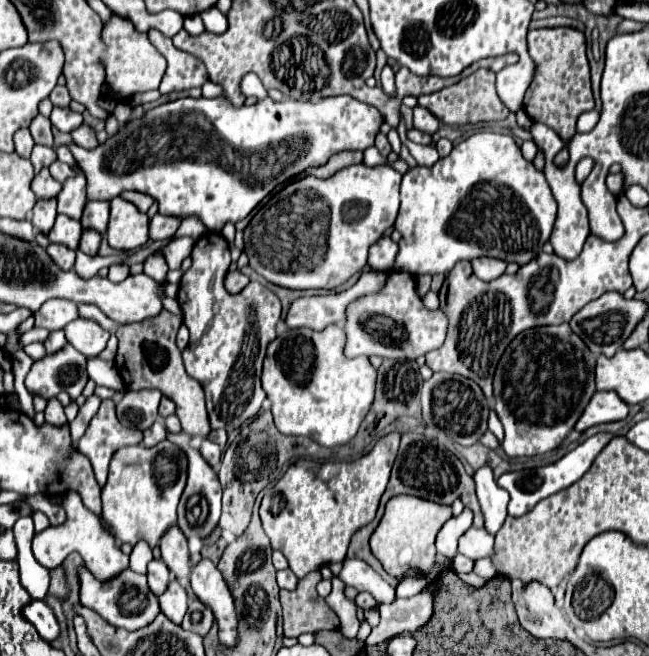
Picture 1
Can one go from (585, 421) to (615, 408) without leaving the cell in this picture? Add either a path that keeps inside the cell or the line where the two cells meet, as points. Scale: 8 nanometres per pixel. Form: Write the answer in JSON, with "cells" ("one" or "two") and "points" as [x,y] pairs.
{"cells":"one","points":[[601,414]]}

